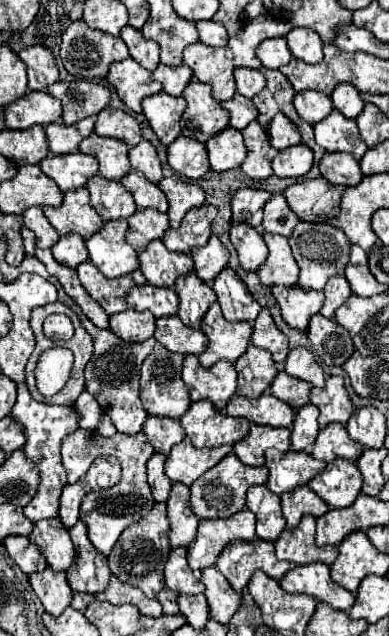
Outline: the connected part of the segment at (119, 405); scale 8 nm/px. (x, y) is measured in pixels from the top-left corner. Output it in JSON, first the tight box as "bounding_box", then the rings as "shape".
{"bounding_box":[70,306,156,434],"shape":[[[70,306],[82,326],[86,328],[86,332],[92,336],[94,342],[94,358],[86,364],[84,376],[86,376],[86,390],[98,400],[100,408],[112,418],[112,424],[116,426],[118,432],[122,434],[138,434],[142,430],[144,420],[148,418],[140,396],[138,396],[138,370],[142,366],[142,362],[146,360],[146,356],[152,352],[152,346],[156,344],[154,338],[148,338],[144,342],[124,342],[122,338],[118,338],[112,330],[100,330],[96,328],[84,314],[82,310],[76,306]]]}

